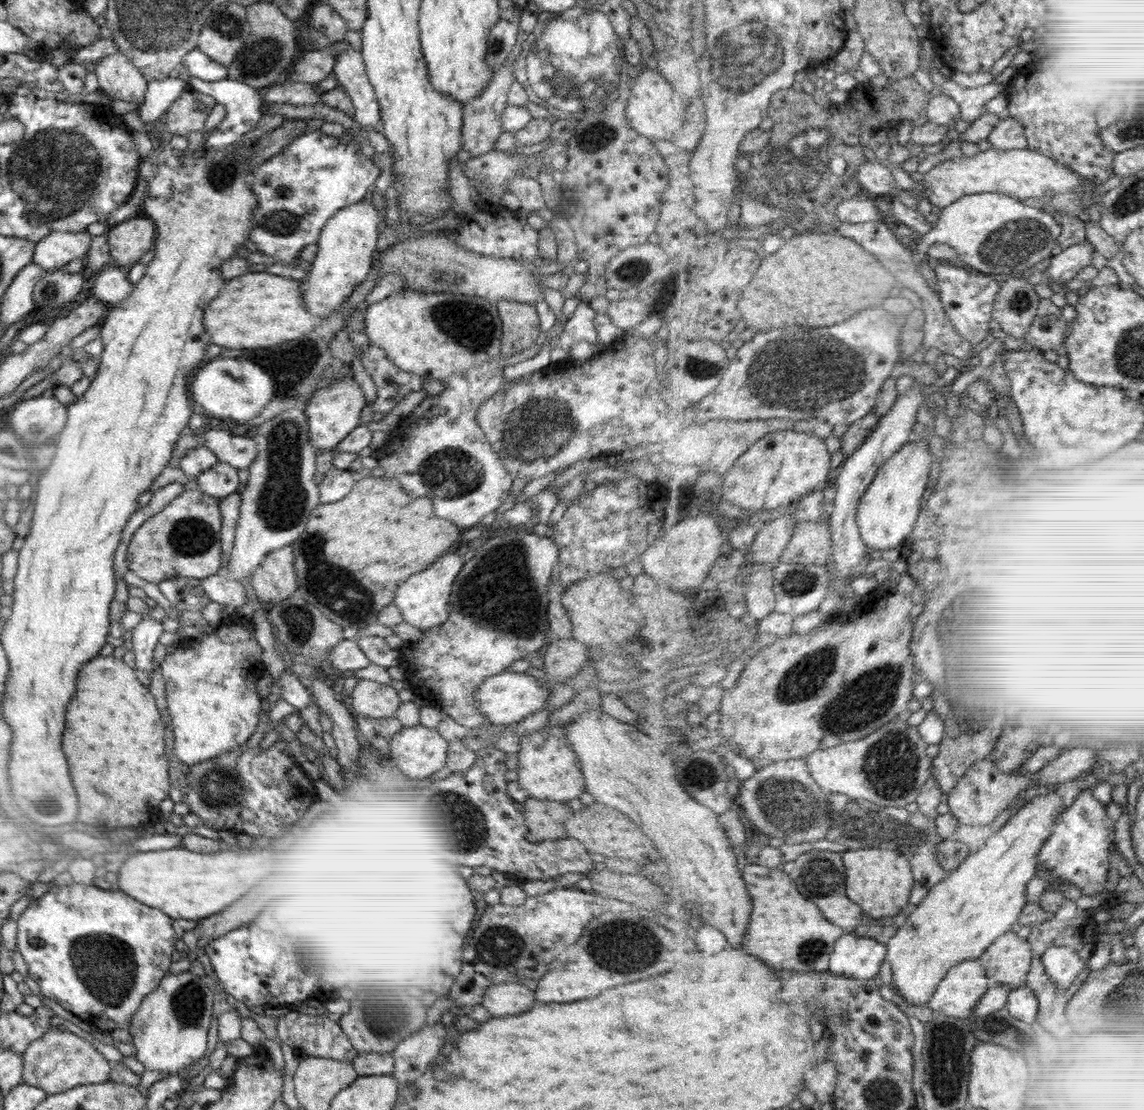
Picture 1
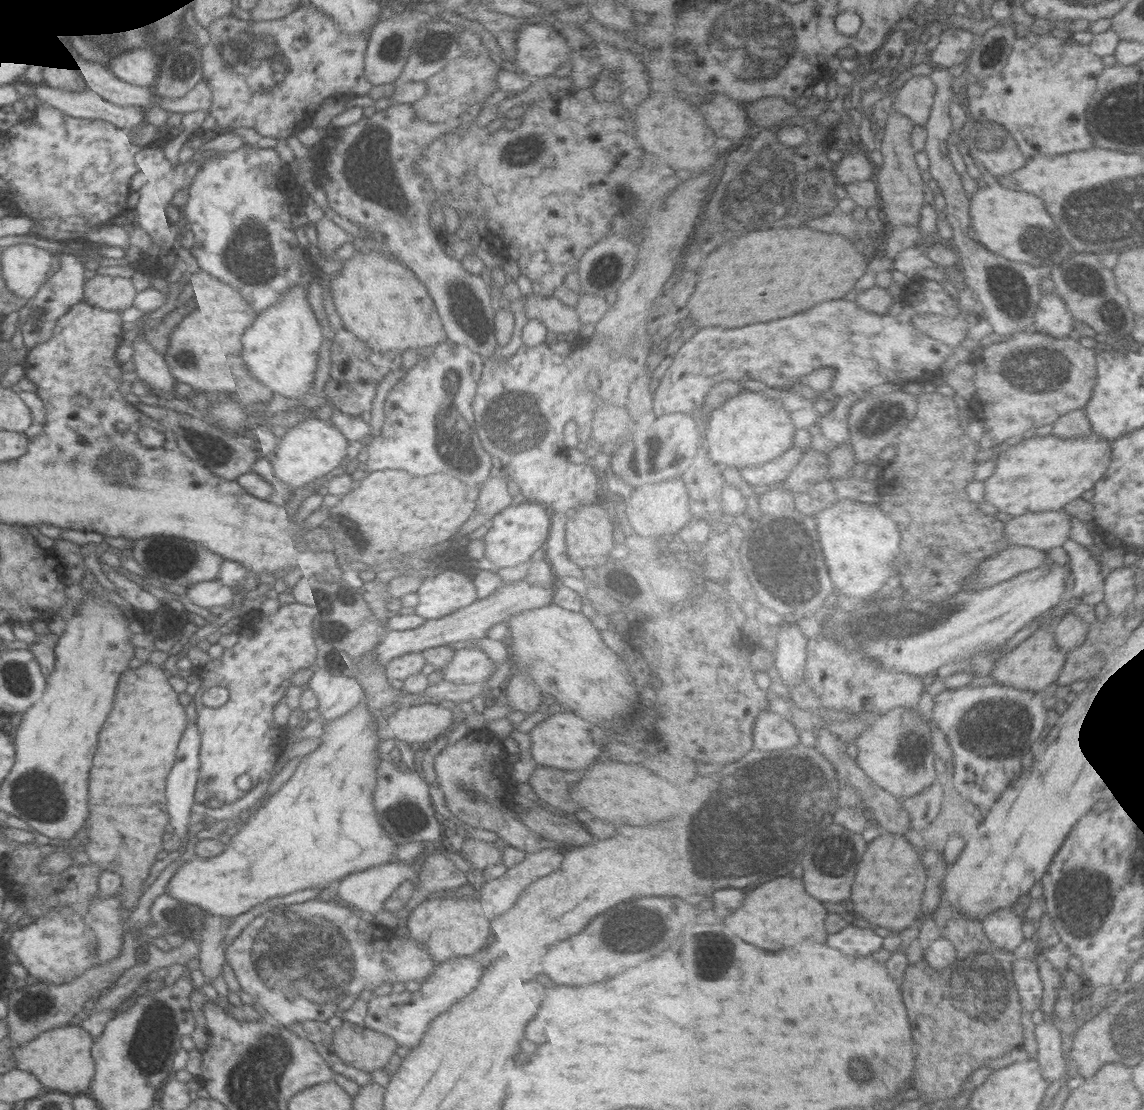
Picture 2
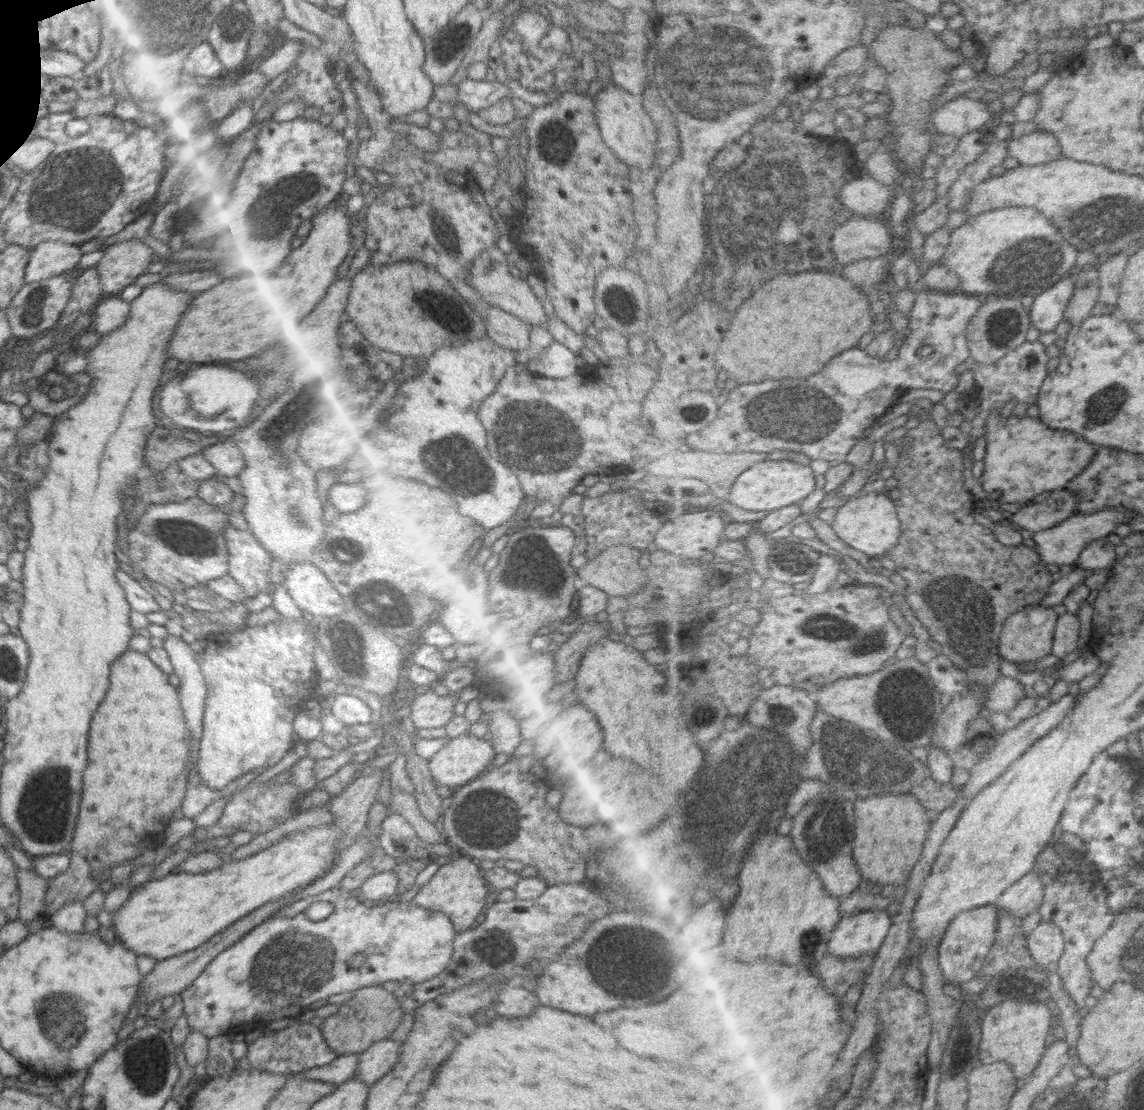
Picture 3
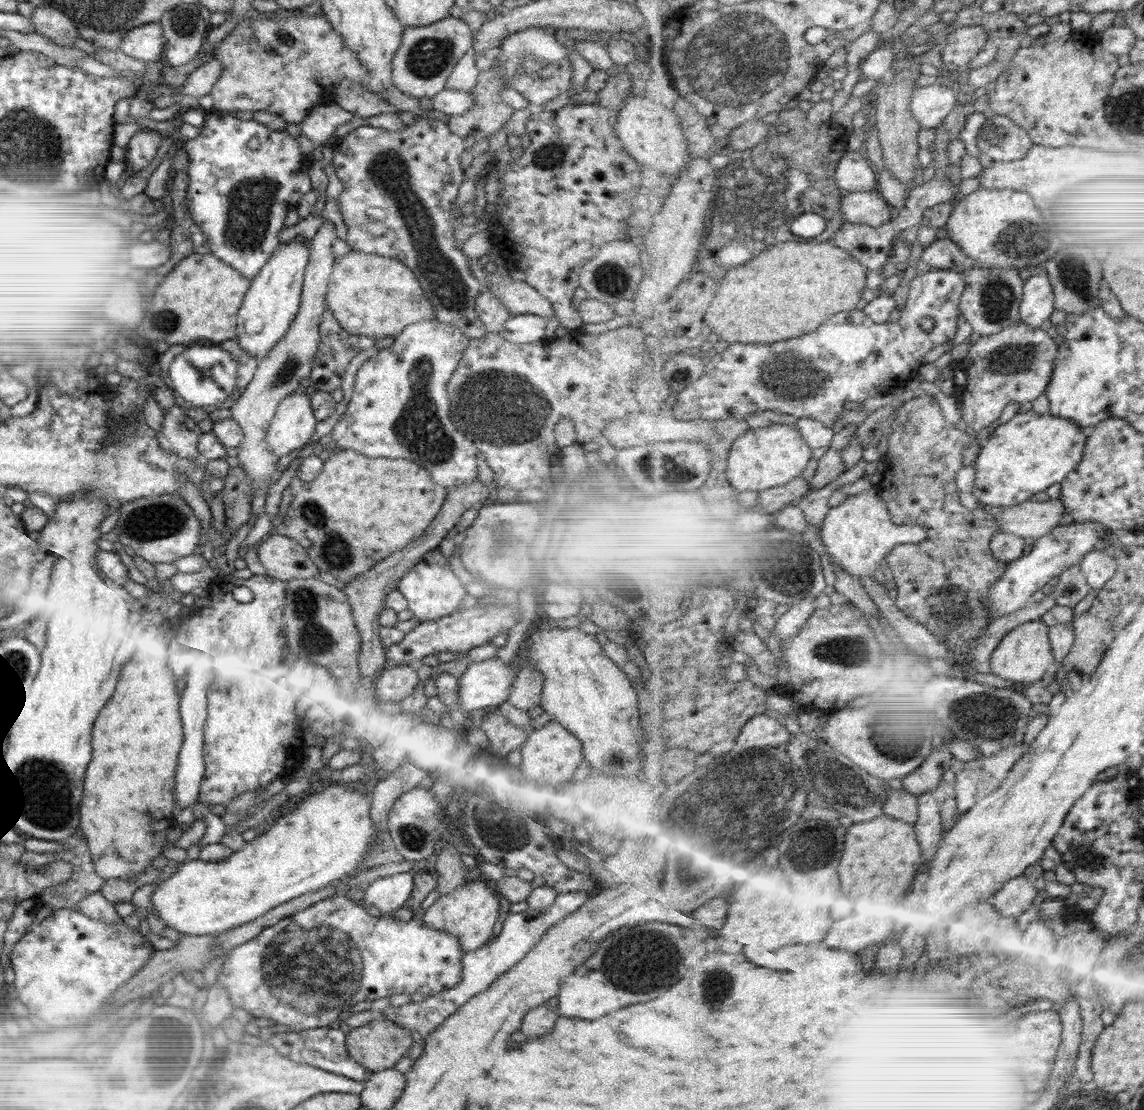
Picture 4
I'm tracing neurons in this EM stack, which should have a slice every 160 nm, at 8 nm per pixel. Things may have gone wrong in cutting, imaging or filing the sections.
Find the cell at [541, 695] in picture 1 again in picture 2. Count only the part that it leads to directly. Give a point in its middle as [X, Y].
[469, 666]

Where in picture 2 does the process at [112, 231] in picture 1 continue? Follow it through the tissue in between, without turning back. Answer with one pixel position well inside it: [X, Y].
[111, 293]

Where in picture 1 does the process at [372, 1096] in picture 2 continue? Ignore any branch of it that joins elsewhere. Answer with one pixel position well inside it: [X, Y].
[411, 1057]

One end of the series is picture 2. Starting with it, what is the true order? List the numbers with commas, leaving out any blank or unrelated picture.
2, 4, 3, 1

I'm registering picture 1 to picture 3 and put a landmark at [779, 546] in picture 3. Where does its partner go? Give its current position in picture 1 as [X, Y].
[784, 560]

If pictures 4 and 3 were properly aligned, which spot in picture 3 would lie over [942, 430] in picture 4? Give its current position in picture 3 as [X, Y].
[942, 448]

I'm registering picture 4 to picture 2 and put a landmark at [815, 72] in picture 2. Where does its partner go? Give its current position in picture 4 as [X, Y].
[805, 84]

